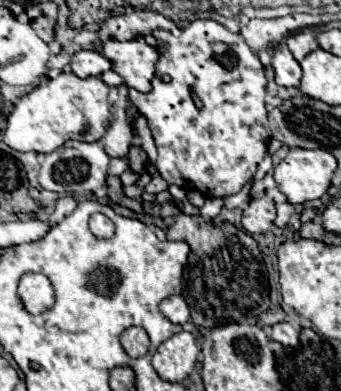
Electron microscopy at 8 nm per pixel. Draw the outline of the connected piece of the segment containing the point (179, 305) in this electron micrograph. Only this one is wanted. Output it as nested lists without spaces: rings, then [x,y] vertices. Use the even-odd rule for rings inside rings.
[[[170,296],[160,302],[160,312],[174,324],[186,324],[190,320],[188,304],[182,296]]]

